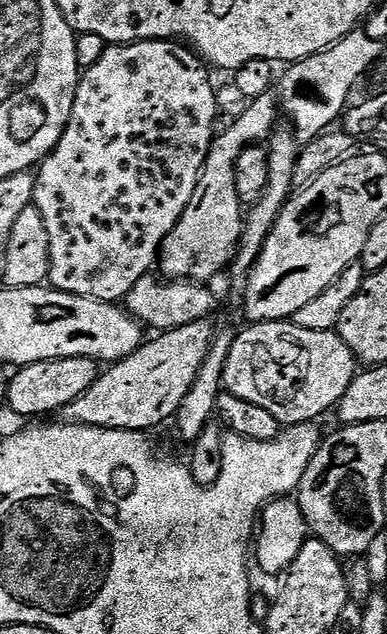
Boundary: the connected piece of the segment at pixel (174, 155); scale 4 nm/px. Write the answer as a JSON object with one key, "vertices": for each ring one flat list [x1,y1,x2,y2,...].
{"vertices":[[170,39,167,41,132,41,130,45,109,45,103,51,103,55,99,55,99,63,95,63,95,67,84,70,80,74,75,103,71,107,71,119,57,146,41,162,35,173,37,182,33,192,33,204,37,206,39,215,43,215,43,227,47,227,47,239,51,247,48,284,52,288,71,295,90,297,96,301,117,303,128,295,131,287,139,283,139,279,147,276,152,270,149,269,152,265,154,268,166,235,179,223,187,203,191,203,191,195,195,195,195,187,201,178,205,160,209,157,209,148,213,142,215,130,218,128,217,93,213,90,213,81,209,78,208,71,210,72,203,64,202,58,192,48]]}

